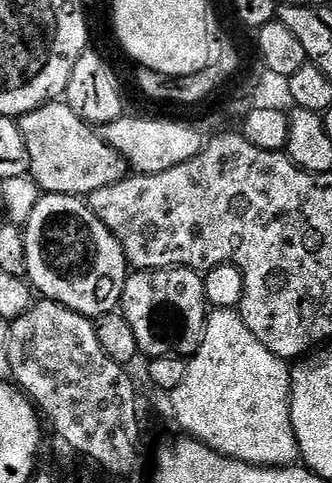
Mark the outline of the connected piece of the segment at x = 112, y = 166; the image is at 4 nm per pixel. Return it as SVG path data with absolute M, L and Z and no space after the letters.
M53 99L47 105L40 105L19 118L18 124L22 139L26 139L28 173L44 193L84 199L89 193L110 187L126 176L124 158L63 100Z

